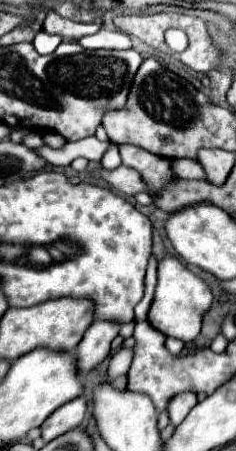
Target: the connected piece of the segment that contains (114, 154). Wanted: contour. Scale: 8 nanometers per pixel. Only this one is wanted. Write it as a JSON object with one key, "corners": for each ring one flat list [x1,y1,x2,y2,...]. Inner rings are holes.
{"corners":[[111,143,109,149,107,149,107,153,105,153,103,159,101,159,101,167,105,167,105,169,115,169,115,167,119,167,119,165,121,165,119,145,117,145,117,143]]}

